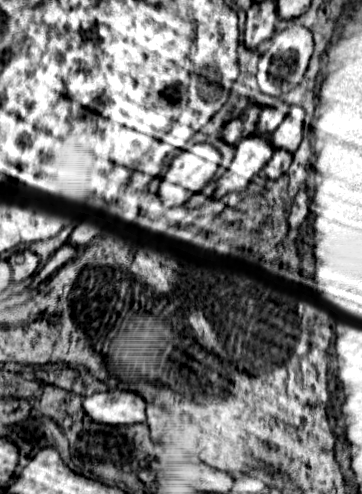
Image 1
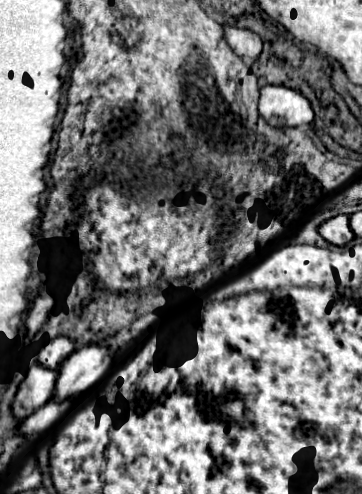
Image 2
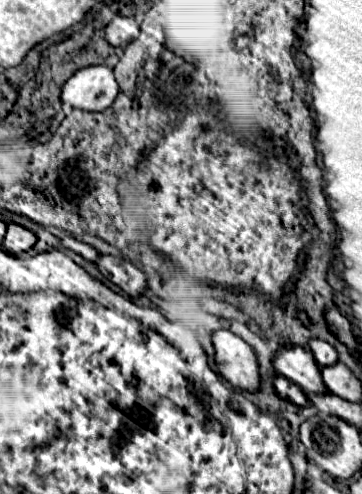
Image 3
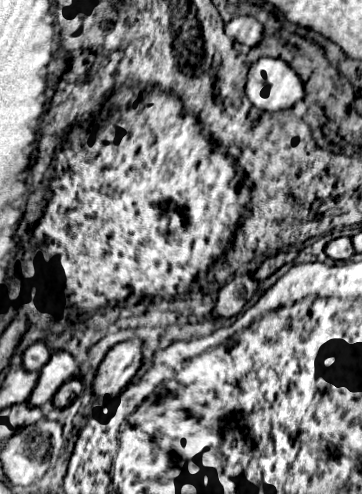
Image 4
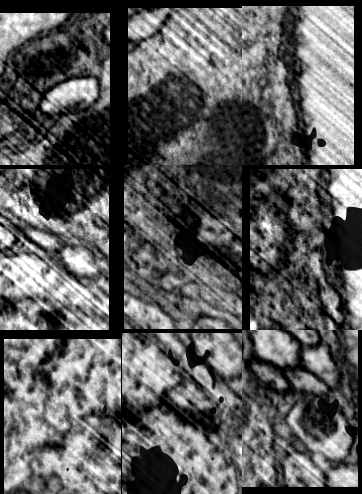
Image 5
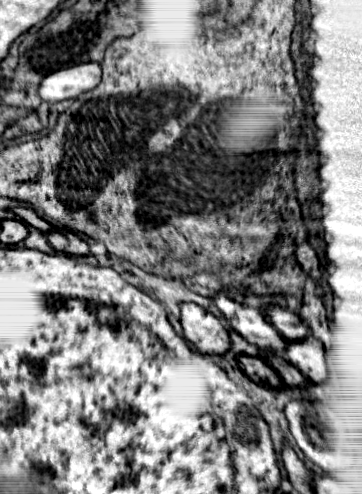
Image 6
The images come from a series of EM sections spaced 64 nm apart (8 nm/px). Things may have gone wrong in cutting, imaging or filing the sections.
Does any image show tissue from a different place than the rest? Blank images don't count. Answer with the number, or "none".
none

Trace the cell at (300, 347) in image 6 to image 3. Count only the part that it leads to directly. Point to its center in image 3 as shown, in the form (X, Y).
(338, 381)

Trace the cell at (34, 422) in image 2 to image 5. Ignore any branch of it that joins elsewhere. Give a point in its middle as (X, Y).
(299, 380)

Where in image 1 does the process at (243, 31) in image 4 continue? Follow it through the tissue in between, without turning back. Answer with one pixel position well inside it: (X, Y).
(198, 476)

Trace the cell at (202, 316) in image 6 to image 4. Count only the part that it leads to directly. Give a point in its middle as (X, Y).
(120, 365)

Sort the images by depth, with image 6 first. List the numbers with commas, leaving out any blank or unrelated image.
6, 1, 5, 2, 3, 4

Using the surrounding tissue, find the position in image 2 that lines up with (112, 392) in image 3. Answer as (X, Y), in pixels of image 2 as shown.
(234, 381)

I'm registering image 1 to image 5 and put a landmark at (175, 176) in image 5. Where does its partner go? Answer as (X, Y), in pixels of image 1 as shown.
(197, 286)

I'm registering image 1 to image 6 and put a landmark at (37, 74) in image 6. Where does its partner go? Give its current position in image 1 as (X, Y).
(80, 428)

